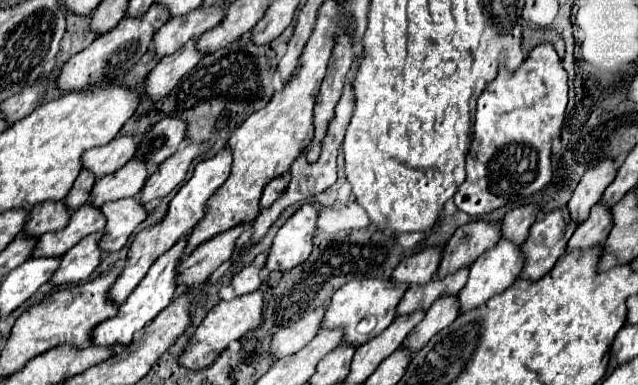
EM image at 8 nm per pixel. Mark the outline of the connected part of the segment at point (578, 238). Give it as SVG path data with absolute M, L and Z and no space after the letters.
M600 201L592 207L590 217L578 225L574 235L568 241L568 251L572 249L590 249L592 245L602 245L612 229L610 209Z

